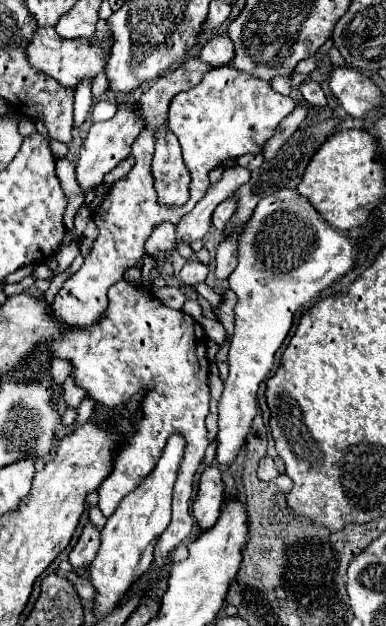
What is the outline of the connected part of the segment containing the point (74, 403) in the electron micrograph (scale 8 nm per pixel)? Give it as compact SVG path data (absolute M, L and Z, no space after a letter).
M68 376L66 382L64 382L64 400L66 400L66 406L78 408L84 396L86 396L86 394L84 394L84 388L80 388L80 386L72 380L72 376Z

